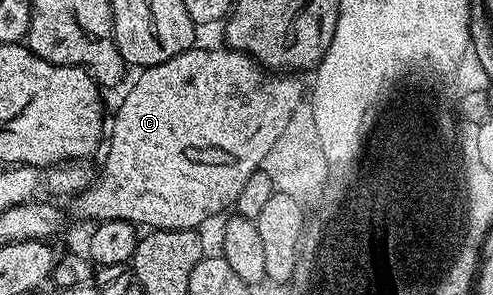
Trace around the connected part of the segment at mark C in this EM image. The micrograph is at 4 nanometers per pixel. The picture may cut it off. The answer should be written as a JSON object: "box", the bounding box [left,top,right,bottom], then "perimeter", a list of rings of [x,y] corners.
{"box":[70,45,305,229],"perimeter":[[[196,45],[190,51],[181,53],[177,57],[169,57],[169,61],[161,61],[161,65],[144,67],[138,72],[135,84],[123,95],[119,108],[115,111],[115,120],[109,123],[109,138],[105,143],[107,156],[103,159],[103,172],[98,172],[97,178],[85,188],[80,195],[70,200],[71,211],[79,219],[91,219],[90,221],[102,221],[105,219],[120,219],[135,224],[139,229],[199,229],[206,219],[222,213],[226,207],[234,204],[235,198],[245,189],[245,181],[253,177],[255,171],[264,166],[269,151],[276,144],[277,139],[289,124],[294,111],[302,105],[305,96],[305,86],[299,77],[292,77],[287,73],[272,73],[265,67],[260,67],[255,60],[251,59],[242,51],[206,51],[202,45]]]}

